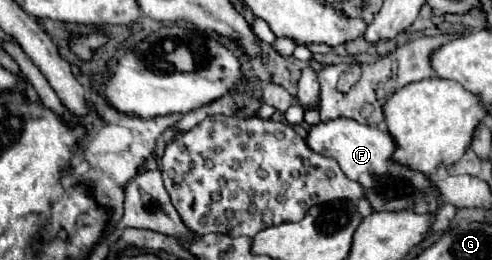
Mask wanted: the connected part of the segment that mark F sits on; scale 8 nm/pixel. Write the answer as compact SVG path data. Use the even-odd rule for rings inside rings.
M356 120L320 122L318 126L312 126L306 142L312 150L334 158L350 180L362 184L366 202L372 212L410 210L416 214L436 214L444 204L428 174L412 170L410 166L400 164L392 158L398 144L392 134L382 126L366 126L358 124Z

